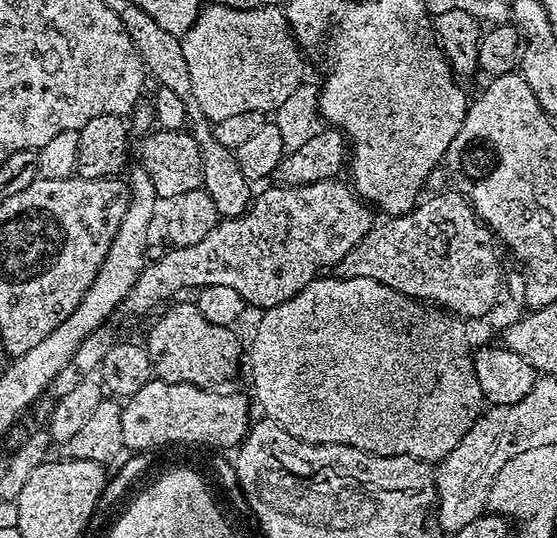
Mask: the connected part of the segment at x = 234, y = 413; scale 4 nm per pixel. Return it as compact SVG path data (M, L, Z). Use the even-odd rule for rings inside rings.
M153 379L146 383L146 387L142 387L142 391L138 391L138 395L134 395L133 397L127 398L123 402L122 408L120 410L120 414L122 415L122 439L124 440L124 449L128 451L153 451L152 449L156 449L159 445L213 445L214 448L220 449L216 451L228 451L224 449L231 450L233 447L239 446L240 442L244 440L244 436L248 434L248 430L250 428L250 420L248 421L248 401L243 397L240 393L216 393L220 391L213 391L208 387L201 387L199 385L186 385L184 383L170 383L169 381L161 381L159 379Z

